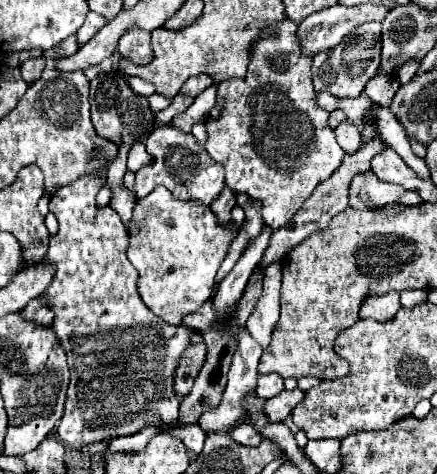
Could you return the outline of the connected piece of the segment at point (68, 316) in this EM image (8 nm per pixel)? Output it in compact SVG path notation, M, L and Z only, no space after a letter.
M98 168L96 174L78 178L76 182L56 190L50 202L50 212L58 218L60 230L50 238L48 254L42 264L54 264L58 268L54 282L44 292L44 298L52 306L56 320L52 328L60 338L68 354L70 388L64 406L64 416L58 422L56 434L66 446L80 450L80 446L100 440L112 440L118 436L134 434L144 428L152 416L162 416L166 424L178 422L180 400L172 390L172 368L176 366L182 350L196 334L186 326L168 326L162 318L156 318L136 292L136 268L126 258L128 232L120 216L112 208L98 208L96 194L106 184L106 168Z

